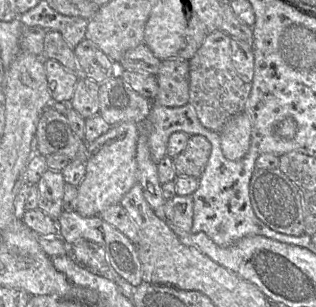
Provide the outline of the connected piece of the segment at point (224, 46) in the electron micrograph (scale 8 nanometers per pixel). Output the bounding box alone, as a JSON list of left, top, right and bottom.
[189,30,252,132]

